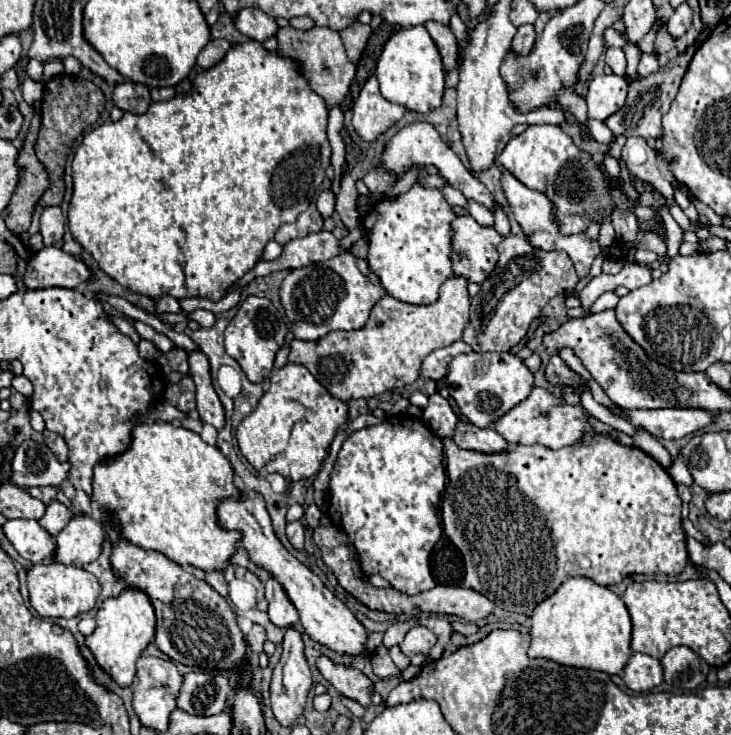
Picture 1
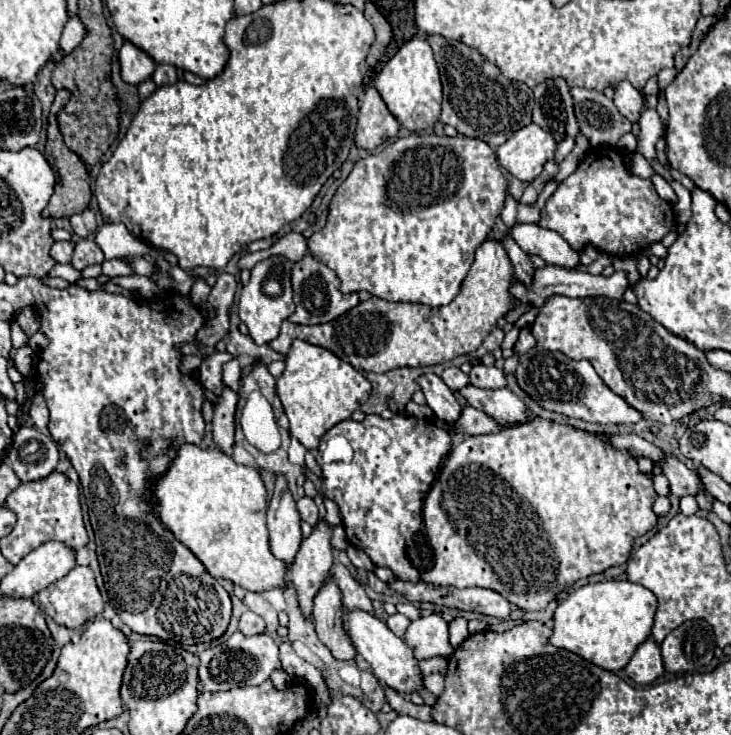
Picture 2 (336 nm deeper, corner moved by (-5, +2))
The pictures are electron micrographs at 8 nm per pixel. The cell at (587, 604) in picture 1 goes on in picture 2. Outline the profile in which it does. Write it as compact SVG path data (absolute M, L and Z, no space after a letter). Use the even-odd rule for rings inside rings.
M620 579L588 583L572 591L558 605L550 643L576 653L606 671L620 671L626 667L636 647L650 637L656 607L656 595L638 583Z

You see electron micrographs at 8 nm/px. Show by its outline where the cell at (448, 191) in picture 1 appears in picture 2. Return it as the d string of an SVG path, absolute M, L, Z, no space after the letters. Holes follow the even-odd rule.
M506 197L506 205L504 205L504 211L500 213L500 219L504 221L504 225L510 229L514 223L516 223L516 199L514 197Z

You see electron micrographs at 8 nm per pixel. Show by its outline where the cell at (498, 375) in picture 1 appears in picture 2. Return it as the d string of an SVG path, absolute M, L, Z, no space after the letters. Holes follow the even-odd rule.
M476 363L476 365L472 365L472 371L470 371L468 377L470 377L470 383L474 387L482 387L482 389L506 387L504 371L498 369L498 367L486 367L482 363Z

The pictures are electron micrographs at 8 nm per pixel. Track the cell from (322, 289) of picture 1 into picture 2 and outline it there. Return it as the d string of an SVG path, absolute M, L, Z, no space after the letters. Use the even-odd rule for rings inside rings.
M306 255L302 261L298 261L292 267L292 287L294 287L294 299L296 299L296 311L288 317L288 321L292 323L300 323L300 325L318 325L318 323L328 323L336 317L340 317L342 313L350 311L352 307L356 307L358 301L358 293L342 293L338 289L340 281L336 279L336 273L328 267L324 267L324 263L312 259L312 255Z

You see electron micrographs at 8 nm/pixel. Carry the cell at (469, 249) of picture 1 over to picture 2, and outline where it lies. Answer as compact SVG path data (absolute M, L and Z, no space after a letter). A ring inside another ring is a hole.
M546 265L544 269L536 269L534 275L534 283L532 287L524 287L522 283L514 281L510 287L510 293L522 301L522 303L534 303L534 305L542 305L544 299L552 297L552 295L566 295L566 297L606 297L606 299L614 299L614 301L622 301L622 295L628 287L628 279L624 273L616 271L612 277L604 277L604 275L590 275L584 271L566 271L562 267L552 267Z

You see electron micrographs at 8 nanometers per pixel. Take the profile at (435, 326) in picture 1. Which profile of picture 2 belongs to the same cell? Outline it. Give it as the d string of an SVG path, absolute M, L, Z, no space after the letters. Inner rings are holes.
M486 239L476 249L476 259L462 283L460 293L452 303L444 307L428 307L422 303L394 303L380 297L370 297L358 303L348 313L324 325L296 325L284 321L280 335L268 345L286 355L294 339L320 345L340 359L348 361L358 371L384 373L394 367L428 367L446 363L454 357L476 351L488 333L496 327L496 321L510 309L512 295L510 285L514 279L514 267L500 241Z

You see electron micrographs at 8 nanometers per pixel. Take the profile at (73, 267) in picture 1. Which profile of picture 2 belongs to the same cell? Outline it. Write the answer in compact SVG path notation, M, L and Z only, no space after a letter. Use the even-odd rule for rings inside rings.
M92 237L88 239L80 239L74 247L74 257L72 257L72 267L74 269L84 269L88 265L94 263L102 263L104 261L104 253L100 251L100 247L96 245L96 241Z

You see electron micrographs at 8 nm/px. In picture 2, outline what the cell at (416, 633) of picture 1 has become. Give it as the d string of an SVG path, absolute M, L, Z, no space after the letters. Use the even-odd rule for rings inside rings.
M436 613L412 621L404 641L410 645L416 659L448 659L454 653L454 647L448 641L448 623Z

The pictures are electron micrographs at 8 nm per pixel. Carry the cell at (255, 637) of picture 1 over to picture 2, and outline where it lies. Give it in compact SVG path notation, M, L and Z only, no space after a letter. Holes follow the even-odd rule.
M246 611L242 617L240 617L240 623L238 623L238 629L244 633L244 635L258 635L258 633L264 633L266 625L264 625L264 619L252 611Z

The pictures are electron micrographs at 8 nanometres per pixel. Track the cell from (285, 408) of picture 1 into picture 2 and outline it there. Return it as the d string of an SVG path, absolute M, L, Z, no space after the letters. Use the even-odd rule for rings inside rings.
M296 339L286 355L286 369L276 381L276 393L290 419L290 435L306 449L316 451L322 435L336 423L348 419L370 397L370 381L362 371L336 357L332 351Z

